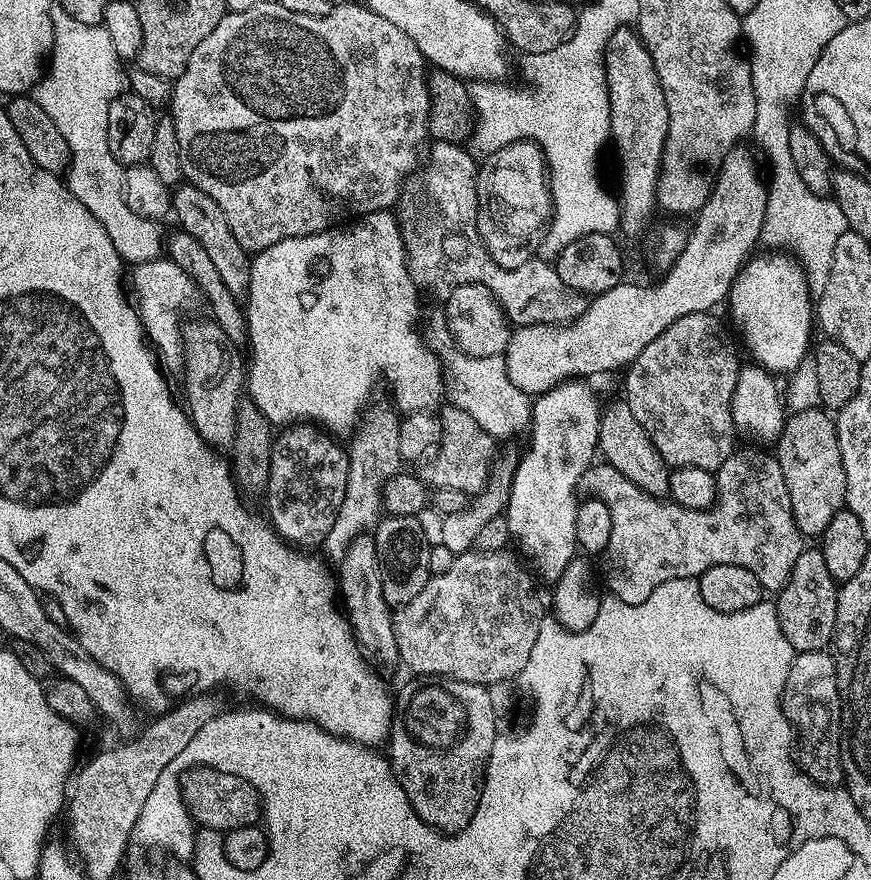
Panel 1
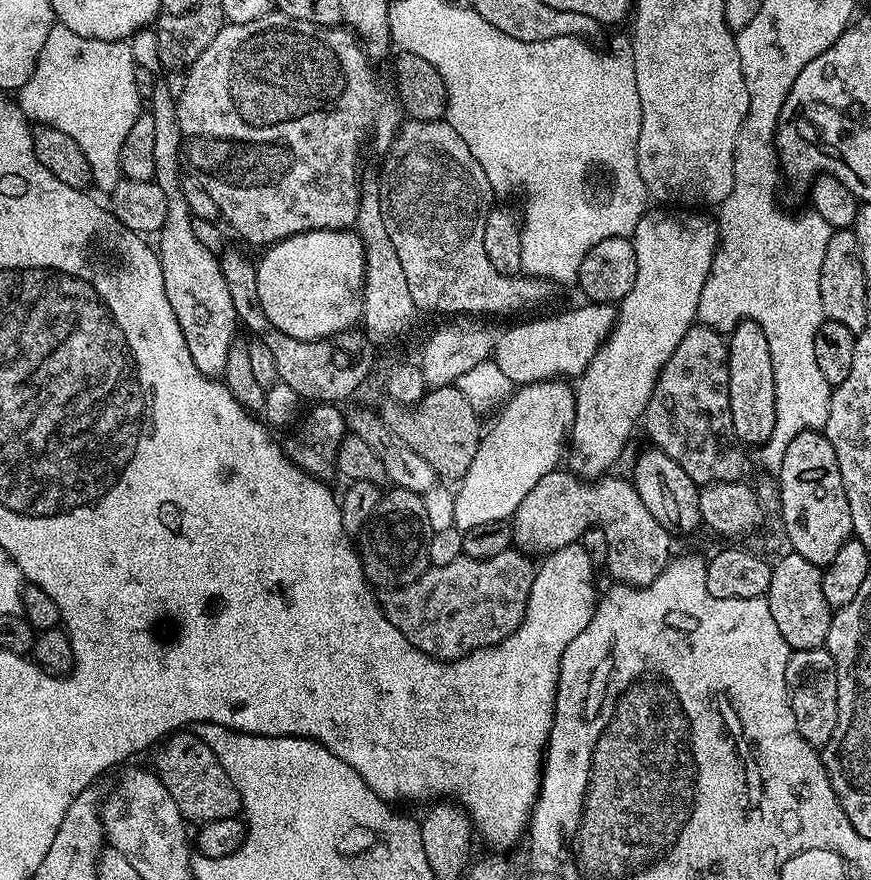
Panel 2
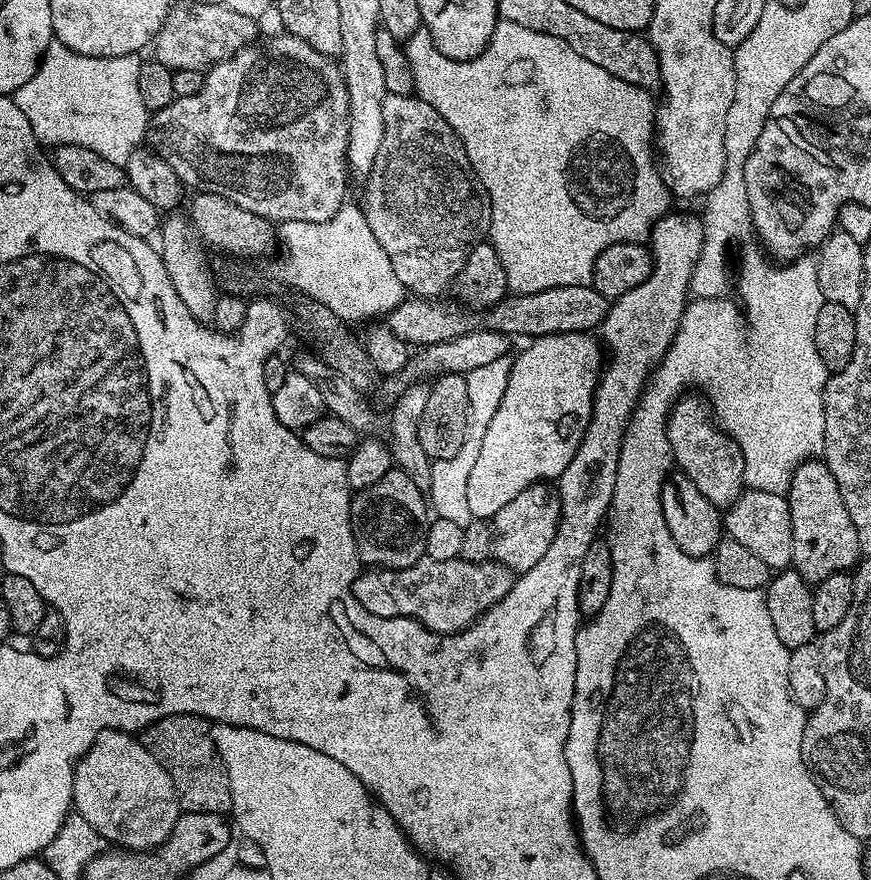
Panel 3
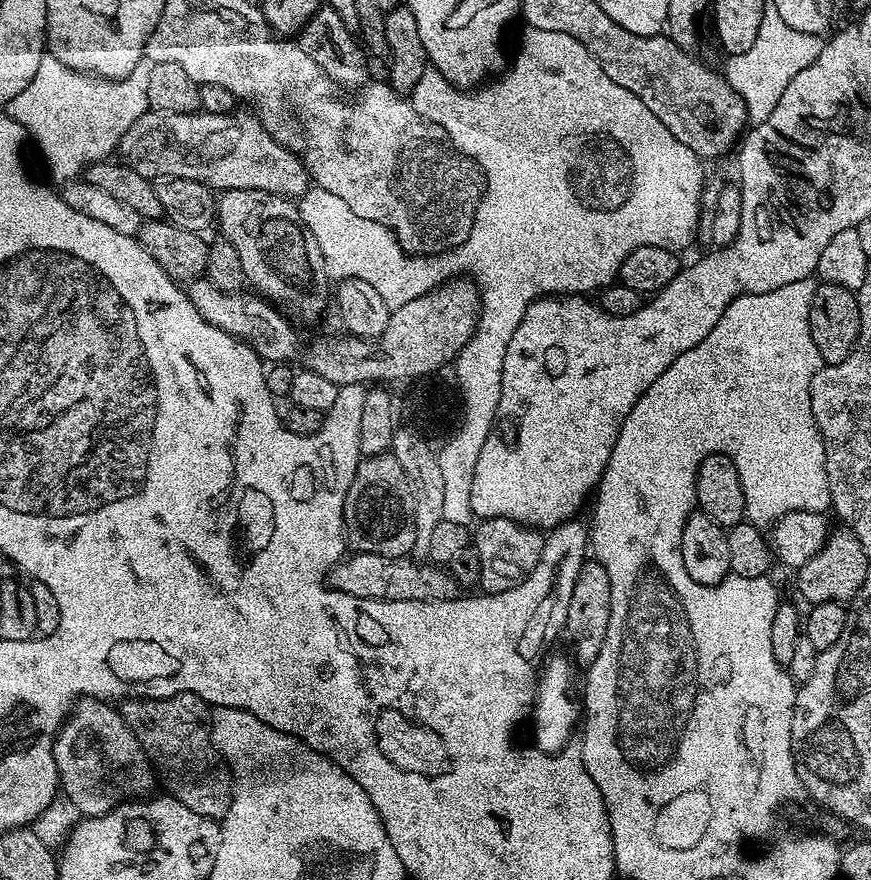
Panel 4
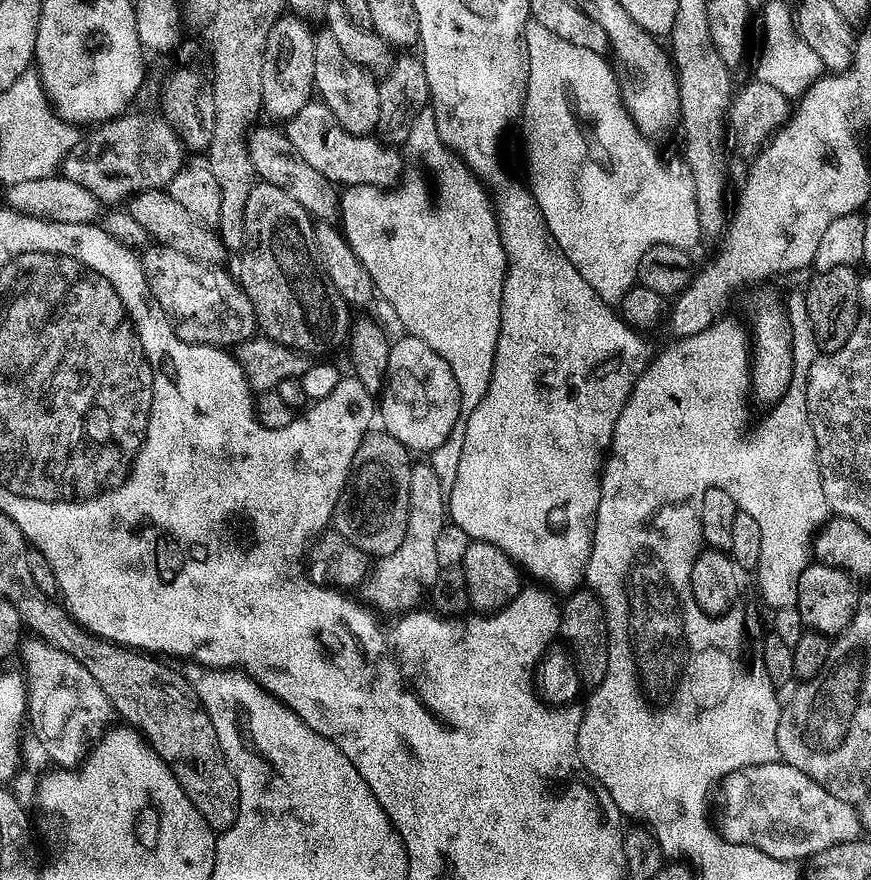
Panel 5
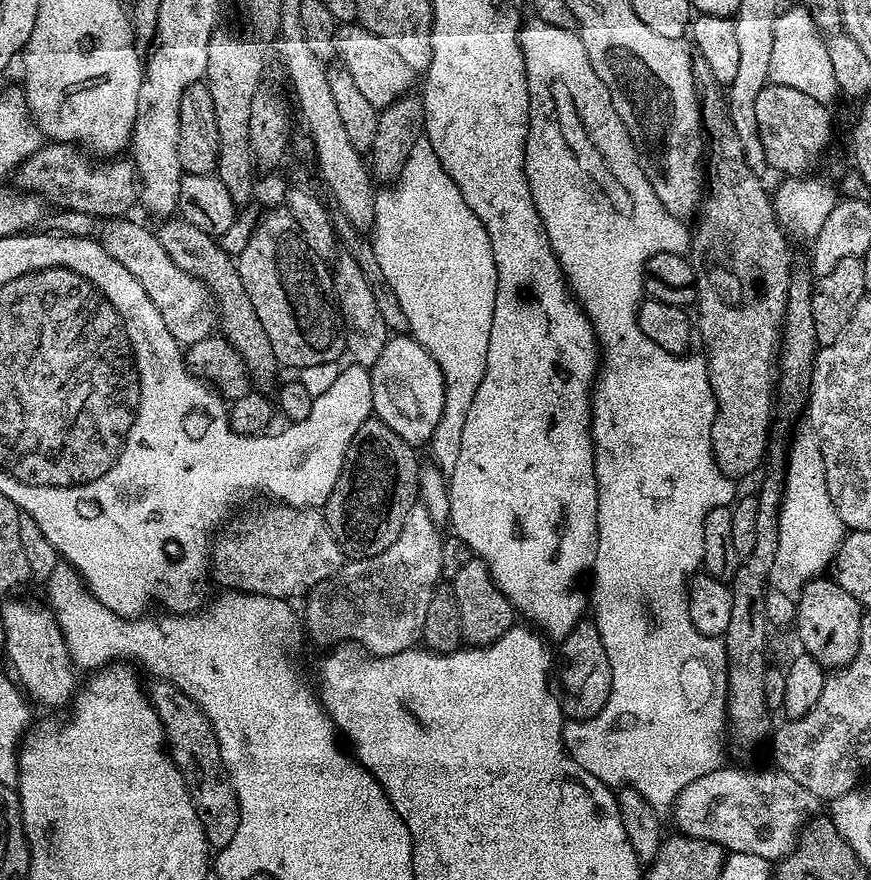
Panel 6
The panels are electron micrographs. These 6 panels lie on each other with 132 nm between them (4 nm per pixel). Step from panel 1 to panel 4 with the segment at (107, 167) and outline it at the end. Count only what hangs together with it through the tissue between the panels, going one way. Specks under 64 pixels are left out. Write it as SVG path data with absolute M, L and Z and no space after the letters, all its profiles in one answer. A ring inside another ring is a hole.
M45 54L42 62L38 62L38 71L34 79L21 90L6 106L7 114L14 118L22 127L25 133L36 143L48 172L56 180L71 182L87 169L89 164L97 164L100 160L109 159L119 149L122 138L138 118L142 118L149 112L148 93L150 87L150 70L152 61L145 58L139 60L121 80L103 80L101 76L89 76L86 72L76 72L74 69L58 62L50 54Z

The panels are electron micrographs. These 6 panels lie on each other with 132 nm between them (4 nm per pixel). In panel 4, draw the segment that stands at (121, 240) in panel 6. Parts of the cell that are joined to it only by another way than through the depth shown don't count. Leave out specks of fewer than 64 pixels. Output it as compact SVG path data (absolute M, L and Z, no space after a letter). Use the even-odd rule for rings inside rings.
M206 278L191 281L187 289L189 300L198 310L198 314L210 322L210 326L218 326L218 330L226 330L235 340L248 344L259 354L261 361L289 363L295 355L299 355L302 343L298 338L295 325L276 306L256 294L247 296L247 291L223 292L213 286Z

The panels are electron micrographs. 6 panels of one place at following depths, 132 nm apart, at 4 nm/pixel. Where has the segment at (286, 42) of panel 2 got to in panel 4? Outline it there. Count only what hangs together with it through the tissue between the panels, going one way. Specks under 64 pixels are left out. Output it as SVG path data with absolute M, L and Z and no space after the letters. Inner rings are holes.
M149 110L145 116L138 118L130 130L122 138L118 156L123 163L153 181L157 176L173 176L174 178L190 178L194 182L202 182L213 190L262 190L275 196L299 198L308 191L310 177L303 160L295 152L284 147L264 129L260 117L251 111L224 114L212 114L203 110L186 114L170 114Z

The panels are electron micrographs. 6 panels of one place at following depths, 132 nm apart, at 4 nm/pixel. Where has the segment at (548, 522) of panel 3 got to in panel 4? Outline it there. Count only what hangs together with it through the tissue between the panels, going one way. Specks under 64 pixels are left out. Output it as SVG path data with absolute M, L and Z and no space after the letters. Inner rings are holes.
M510 518L481 519L475 528L470 540L480 563L478 588L481 593L514 590L514 586L518 586L531 574L534 566L538 566L544 549L544 536L537 529L519 524L517 520Z

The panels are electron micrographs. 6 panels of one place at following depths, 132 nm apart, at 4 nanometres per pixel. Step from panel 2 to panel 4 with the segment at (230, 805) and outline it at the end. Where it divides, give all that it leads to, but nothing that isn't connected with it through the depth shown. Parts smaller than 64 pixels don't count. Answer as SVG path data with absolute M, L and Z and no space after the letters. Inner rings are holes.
M183 692L161 700L126 700L118 711L151 760L155 775L168 787L165 788L167 795L194 810L194 814L205 816L210 822L219 822L224 819L224 809L228 807L228 780L208 746L207 709L202 698Z

